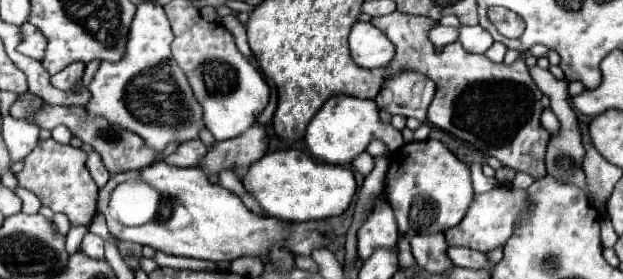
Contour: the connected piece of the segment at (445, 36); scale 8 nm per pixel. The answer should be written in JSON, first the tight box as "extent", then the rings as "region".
{"extent":[429,25,459,47],"region":[[[437,25],[429,31],[429,39],[437,45],[437,47],[443,47],[447,43],[453,43],[457,41],[457,31],[459,27],[443,27],[443,25]]]}

